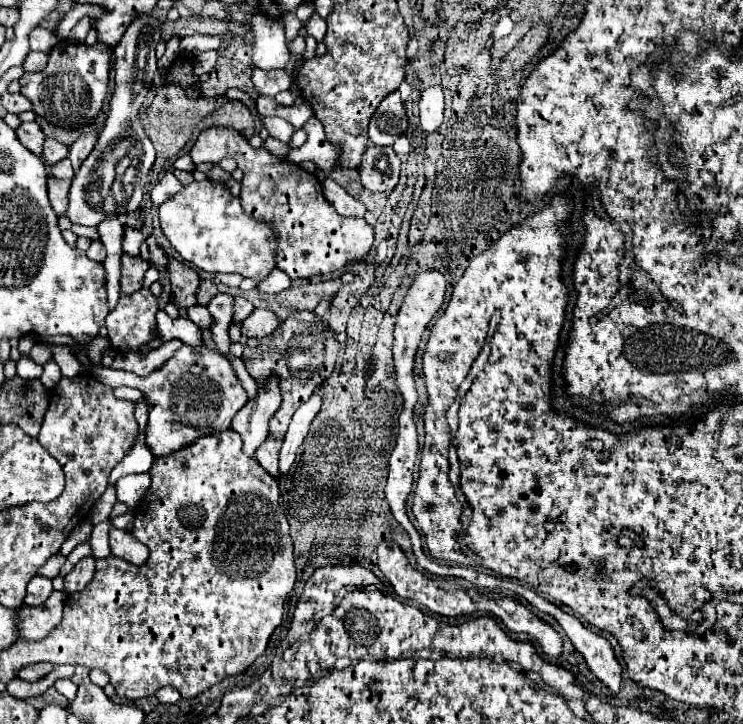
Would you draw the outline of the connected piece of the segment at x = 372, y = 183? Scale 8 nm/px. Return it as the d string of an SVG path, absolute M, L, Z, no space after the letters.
M369 145L365 149L363 163L359 165L361 185L369 191L393 191L399 179L399 165L401 161L391 147Z

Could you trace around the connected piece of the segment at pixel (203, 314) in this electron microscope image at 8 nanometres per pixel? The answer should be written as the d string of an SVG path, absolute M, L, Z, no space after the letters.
M199 305L189 307L189 309L187 309L187 317L189 317L193 323L197 323L201 329L209 329L209 325L211 325L211 315L209 315L209 311L207 311L205 307L199 307Z

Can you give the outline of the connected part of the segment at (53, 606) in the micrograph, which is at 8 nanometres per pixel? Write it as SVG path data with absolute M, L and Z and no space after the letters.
M53 593L41 607L31 607L31 605L21 605L17 613L17 633L19 639L31 639L31 641L41 641L49 635L53 625L61 621L63 615L63 601L65 595Z

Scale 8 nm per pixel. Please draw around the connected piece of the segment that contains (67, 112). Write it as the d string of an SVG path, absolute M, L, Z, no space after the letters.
M61 39L49 53L49 63L43 71L31 71L21 77L21 93L31 101L33 113L63 129L77 129L93 123L103 109L109 85L113 51L109 45L85 45L69 39Z

